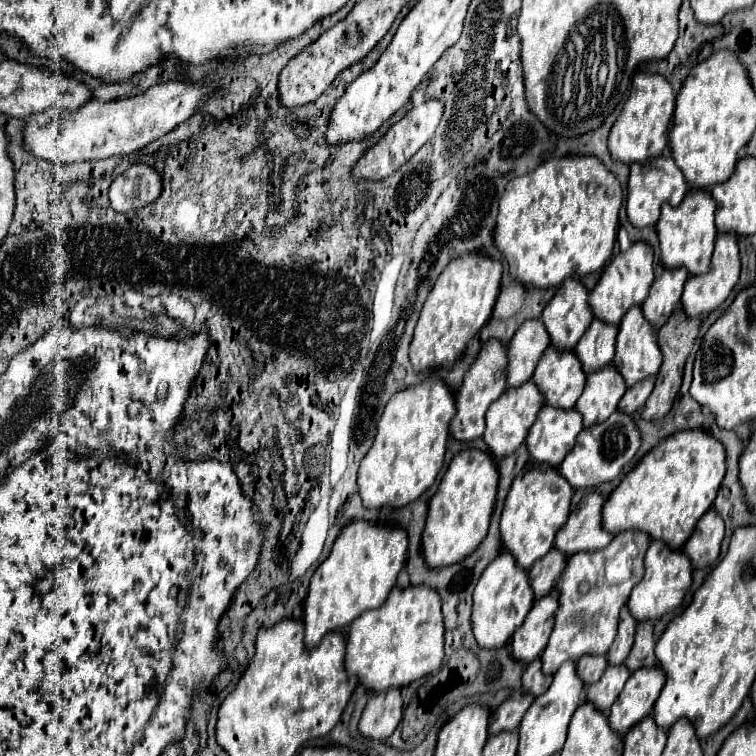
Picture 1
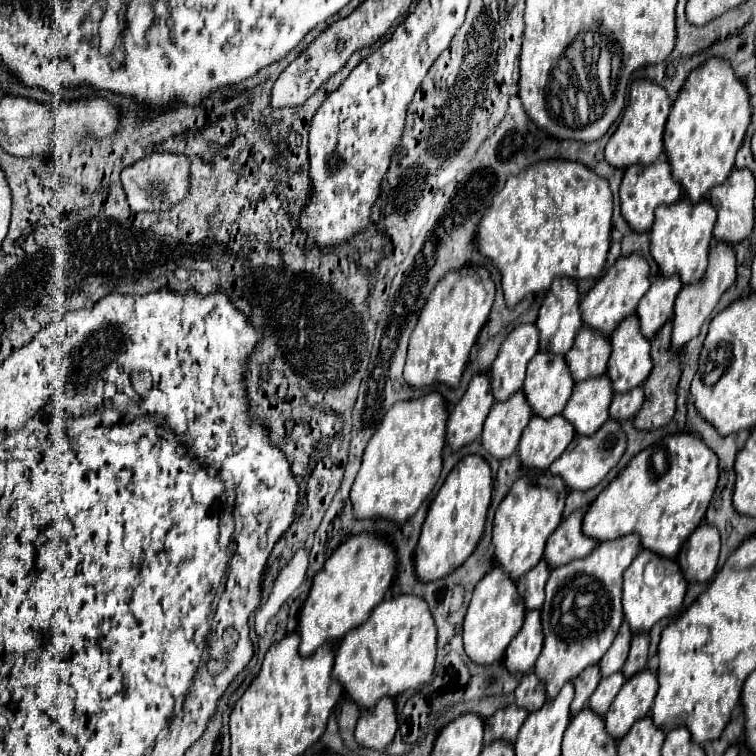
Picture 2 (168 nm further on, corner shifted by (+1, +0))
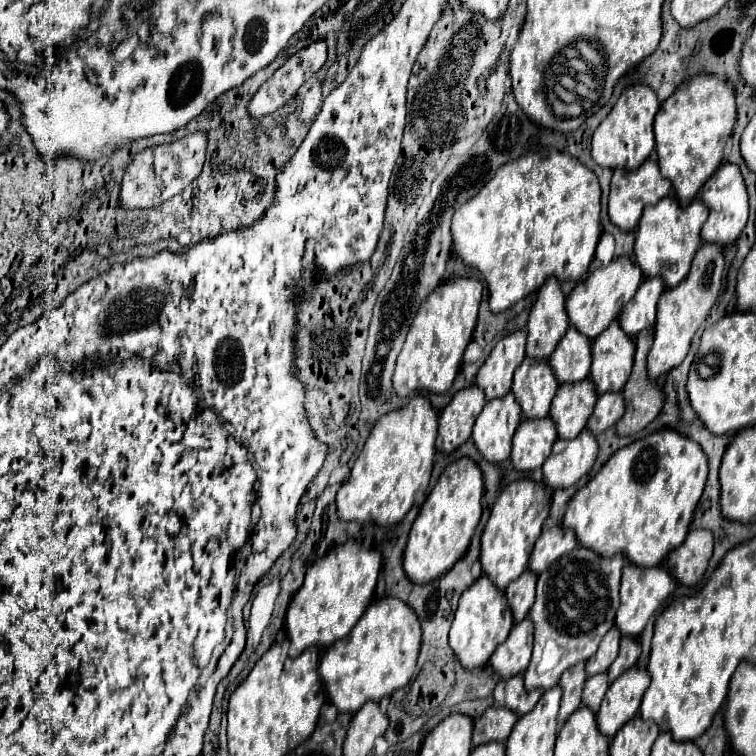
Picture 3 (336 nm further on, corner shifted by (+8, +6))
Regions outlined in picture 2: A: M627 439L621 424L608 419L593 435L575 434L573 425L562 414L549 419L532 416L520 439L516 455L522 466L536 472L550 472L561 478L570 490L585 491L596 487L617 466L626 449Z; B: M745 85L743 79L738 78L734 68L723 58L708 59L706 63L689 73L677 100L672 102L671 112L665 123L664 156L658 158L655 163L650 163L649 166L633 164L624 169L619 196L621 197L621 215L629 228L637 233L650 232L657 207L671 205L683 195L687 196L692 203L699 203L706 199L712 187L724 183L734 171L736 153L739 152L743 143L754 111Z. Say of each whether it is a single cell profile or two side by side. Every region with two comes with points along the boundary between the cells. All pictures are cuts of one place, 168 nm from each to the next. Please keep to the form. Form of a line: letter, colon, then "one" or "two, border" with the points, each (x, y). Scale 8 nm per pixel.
A: two, border (576, 434), (550, 463), (547, 470)
B: two, border (664, 156), (670, 166), (670, 173), (680, 186), (683, 194)

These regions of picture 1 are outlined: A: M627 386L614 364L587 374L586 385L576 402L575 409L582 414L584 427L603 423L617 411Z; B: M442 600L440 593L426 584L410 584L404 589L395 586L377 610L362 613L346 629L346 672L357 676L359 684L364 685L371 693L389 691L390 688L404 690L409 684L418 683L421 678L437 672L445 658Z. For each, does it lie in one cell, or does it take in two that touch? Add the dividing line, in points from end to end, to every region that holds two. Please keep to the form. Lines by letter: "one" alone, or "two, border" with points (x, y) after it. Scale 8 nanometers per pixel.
A: one
B: one

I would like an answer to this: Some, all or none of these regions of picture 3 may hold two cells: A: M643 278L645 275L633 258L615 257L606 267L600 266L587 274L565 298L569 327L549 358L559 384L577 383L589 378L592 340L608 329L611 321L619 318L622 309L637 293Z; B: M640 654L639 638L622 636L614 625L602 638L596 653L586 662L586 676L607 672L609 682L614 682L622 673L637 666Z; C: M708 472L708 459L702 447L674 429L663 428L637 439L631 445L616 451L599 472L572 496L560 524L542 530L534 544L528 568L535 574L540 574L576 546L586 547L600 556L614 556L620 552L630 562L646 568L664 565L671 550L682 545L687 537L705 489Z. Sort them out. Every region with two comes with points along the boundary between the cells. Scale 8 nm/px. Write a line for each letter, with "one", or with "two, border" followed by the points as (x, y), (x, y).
A: two, border (569, 326), (573, 325), (591, 341)
B: two, border (622, 636), (619, 641), (617, 655), (607, 668), (607, 672)
C: two, border (560, 524), (568, 527), (575, 534), (579, 545)

